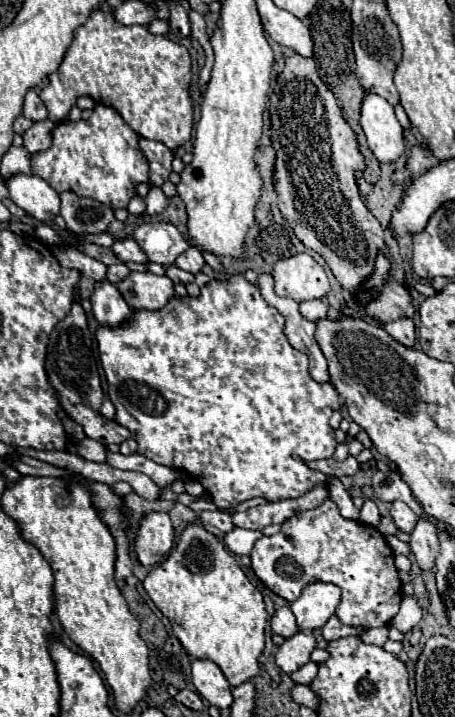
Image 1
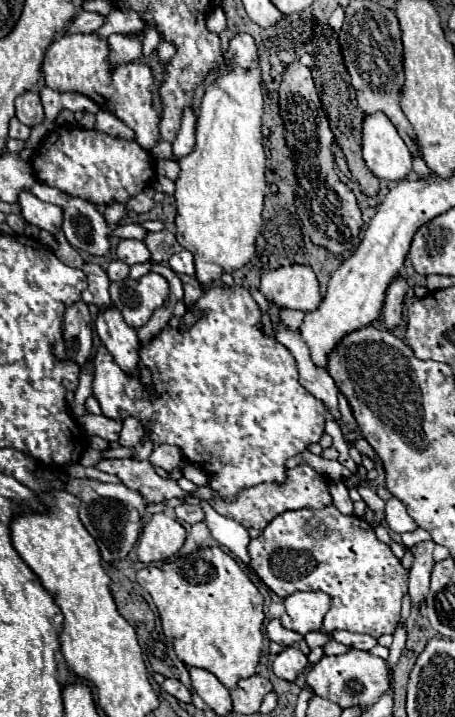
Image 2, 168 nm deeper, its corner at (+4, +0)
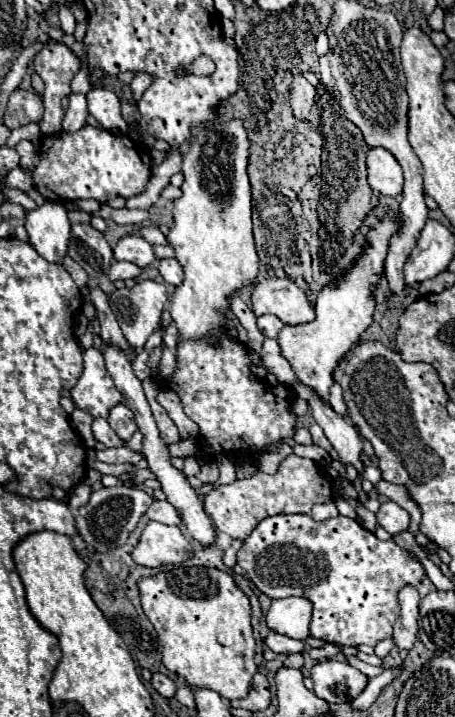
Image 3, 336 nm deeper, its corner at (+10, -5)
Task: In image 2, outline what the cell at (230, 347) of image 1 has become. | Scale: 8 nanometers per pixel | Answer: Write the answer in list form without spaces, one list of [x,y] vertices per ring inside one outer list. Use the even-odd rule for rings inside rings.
[[[210,286],[206,288],[206,292],[198,298],[196,304],[192,304],[194,308],[202,310],[204,312],[204,318],[200,318],[190,330],[184,330],[184,328],[176,328],[172,330],[170,326],[166,326],[156,338],[152,338],[152,342],[148,346],[142,346],[140,348],[140,364],[142,366],[148,366],[150,374],[152,374],[152,382],[156,386],[156,396],[148,394],[148,390],[144,388],[144,384],[140,380],[130,380],[130,376],[126,376],[118,364],[114,364],[114,358],[110,356],[110,352],[106,352],[104,346],[96,348],[96,354],[94,354],[94,366],[96,366],[96,372],[94,372],[94,384],[92,384],[92,396],[98,400],[100,404],[100,410],[104,416],[112,418],[112,420],[124,420],[126,416],[138,416],[146,428],[146,434],[152,438],[154,446],[160,446],[164,442],[168,444],[176,444],[182,448],[182,456],[188,460],[188,462],[194,462],[194,464],[200,464],[204,468],[204,472],[208,474],[208,484],[214,488],[214,496],[220,496],[220,498],[226,498],[226,500],[234,500],[234,496],[242,490],[242,488],[248,488],[248,486],[254,486],[254,484],[260,484],[260,482],[282,482],[286,480],[286,468],[284,468],[284,462],[298,454],[298,452],[304,452],[306,450],[306,444],[310,442],[320,442],[320,436],[324,434],[324,404],[314,398],[310,392],[306,392],[306,388],[298,382],[298,370],[296,370],[296,364],[294,364],[294,356],[290,356],[290,352],[286,352],[286,348],[282,348],[282,344],[276,342],[274,336],[266,336],[262,332],[262,324],[260,324],[260,310],[256,306],[256,302],[252,300],[250,292],[246,288],[240,288],[240,286],[234,286],[234,288],[216,288],[216,286]]]

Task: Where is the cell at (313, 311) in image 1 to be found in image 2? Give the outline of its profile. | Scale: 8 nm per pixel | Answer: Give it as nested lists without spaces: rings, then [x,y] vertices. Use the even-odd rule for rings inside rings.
[[[280,310],[280,322],[288,330],[298,330],[302,320],[304,320],[304,312],[298,312],[298,310]]]

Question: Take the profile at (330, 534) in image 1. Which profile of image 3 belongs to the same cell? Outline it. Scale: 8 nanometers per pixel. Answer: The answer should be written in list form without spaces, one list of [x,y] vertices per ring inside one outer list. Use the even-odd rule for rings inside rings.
[[[274,515],[258,523],[258,527],[244,541],[238,551],[238,563],[244,567],[246,577],[270,599],[280,597],[306,597],[312,601],[312,637],[340,645],[376,645],[380,639],[390,637],[392,625],[400,613],[398,591],[404,585],[418,585],[424,577],[422,565],[400,549],[392,539],[380,541],[374,533],[364,529],[358,521],[336,517],[314,521],[310,515]]]

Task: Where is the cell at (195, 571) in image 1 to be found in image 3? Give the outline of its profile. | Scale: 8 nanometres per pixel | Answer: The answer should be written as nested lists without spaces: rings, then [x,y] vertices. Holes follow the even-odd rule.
[[[176,567],[166,573],[144,577],[138,581],[142,609],[152,621],[158,639],[164,647],[162,663],[182,675],[190,687],[206,687],[218,691],[226,699],[244,699],[250,691],[252,677],[258,671],[254,663],[256,643],[252,635],[252,609],[246,593],[236,585],[234,577],[220,569],[210,567]]]

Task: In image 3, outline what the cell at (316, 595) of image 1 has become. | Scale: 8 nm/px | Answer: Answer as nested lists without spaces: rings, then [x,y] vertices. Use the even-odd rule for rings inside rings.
[[[306,597],[274,599],[266,615],[266,625],[270,631],[300,641],[310,637],[310,621],[312,621],[312,603]]]

